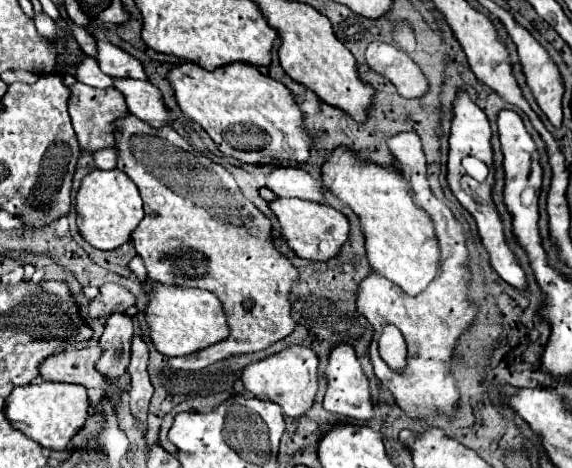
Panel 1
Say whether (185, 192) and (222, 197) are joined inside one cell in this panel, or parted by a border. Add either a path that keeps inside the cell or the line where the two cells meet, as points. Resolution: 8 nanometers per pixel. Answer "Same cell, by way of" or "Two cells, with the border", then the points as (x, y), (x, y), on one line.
Same cell, by way of (204, 198)

